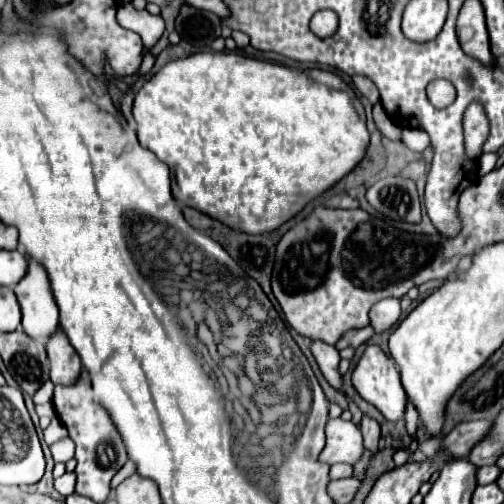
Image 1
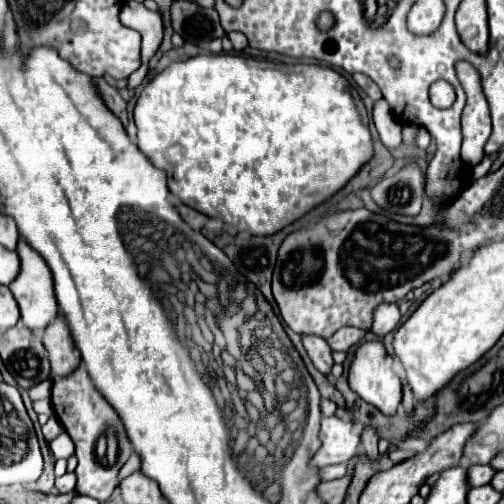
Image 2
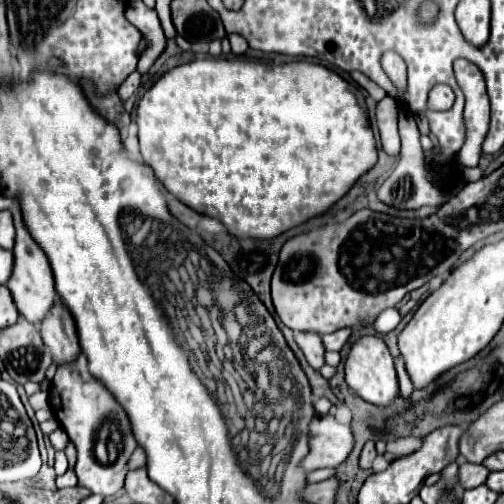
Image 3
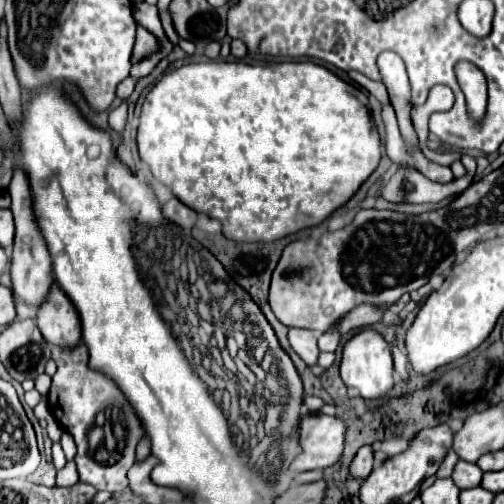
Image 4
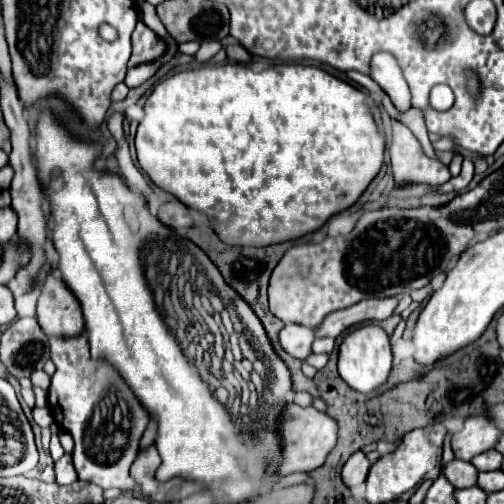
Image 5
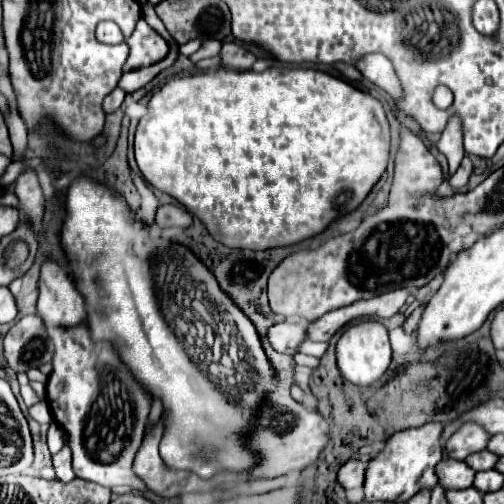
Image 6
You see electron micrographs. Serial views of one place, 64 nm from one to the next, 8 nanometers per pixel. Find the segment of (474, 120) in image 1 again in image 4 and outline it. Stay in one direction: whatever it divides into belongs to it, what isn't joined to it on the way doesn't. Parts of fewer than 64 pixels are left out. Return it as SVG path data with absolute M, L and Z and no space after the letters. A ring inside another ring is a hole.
M472 62L456 64L456 78L466 96L469 114L476 121L481 121L486 112L488 94L486 94L486 78ZM462 154L461 162L468 170L468 176L464 178L454 178L448 184L438 184L422 176L422 172L416 172L416 168L400 166L394 176L384 184L382 188L382 198L388 202L410 202L410 204L422 204L422 202L440 202L448 196L460 194L474 176L476 170L475 159L468 154ZM472 162L472 164L468 164Z

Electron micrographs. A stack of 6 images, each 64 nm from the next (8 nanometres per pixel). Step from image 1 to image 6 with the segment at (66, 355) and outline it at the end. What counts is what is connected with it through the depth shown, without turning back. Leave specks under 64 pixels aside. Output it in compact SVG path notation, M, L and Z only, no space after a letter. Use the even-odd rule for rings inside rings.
M46 260L40 274L38 314L46 326L74 328L86 320L84 300L76 290L68 272Z

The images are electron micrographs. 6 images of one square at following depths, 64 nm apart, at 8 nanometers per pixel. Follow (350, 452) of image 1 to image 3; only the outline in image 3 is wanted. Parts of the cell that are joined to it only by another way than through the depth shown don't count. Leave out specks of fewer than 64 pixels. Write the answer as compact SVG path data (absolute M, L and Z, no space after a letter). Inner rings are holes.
M332 414L316 416L310 424L310 454L302 460L306 472L340 466L354 448L350 426L340 424Z

